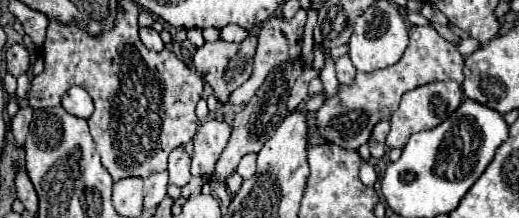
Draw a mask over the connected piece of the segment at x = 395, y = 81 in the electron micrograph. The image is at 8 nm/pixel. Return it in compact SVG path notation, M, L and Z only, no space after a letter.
M410 27L410 45L402 59L396 65L380 71L358 73L354 85L350 87L340 85L340 93L336 97L328 97L326 103L318 109L316 127L326 141L344 149L358 149L368 141L372 127L380 119L388 119L398 109L402 93L432 81L454 79L462 83L462 63L464 57L458 53L458 47L444 41L432 27Z

